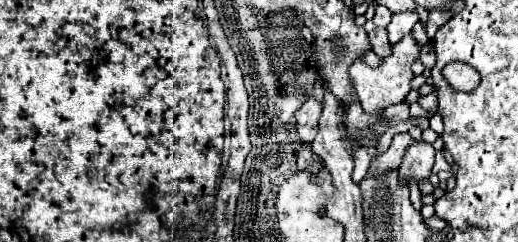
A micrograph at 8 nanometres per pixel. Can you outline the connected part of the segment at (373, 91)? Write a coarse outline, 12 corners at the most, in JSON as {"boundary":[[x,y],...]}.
{"boundary":[[405,36],[379,66],[349,66],[365,114],[409,94],[419,44]]}

